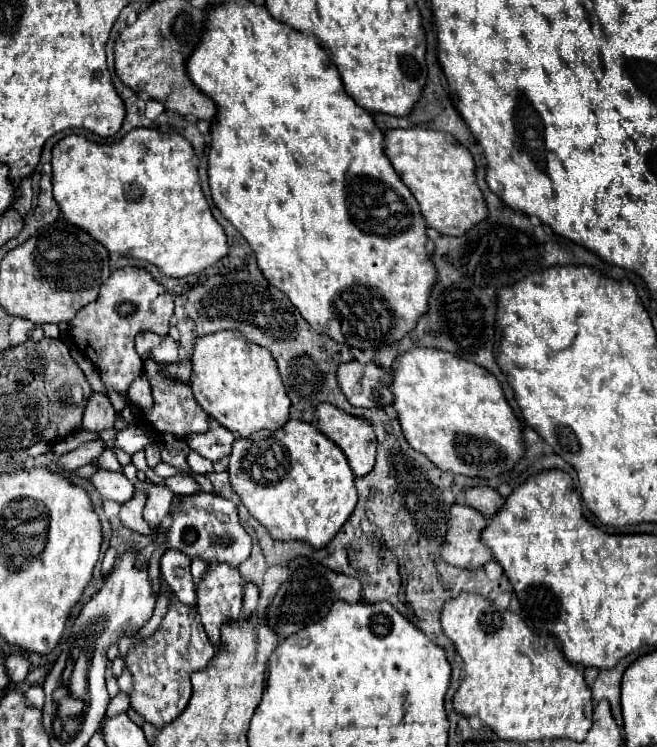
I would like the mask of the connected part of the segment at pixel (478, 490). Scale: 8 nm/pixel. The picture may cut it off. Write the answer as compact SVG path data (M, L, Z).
M469 487L463 491L465 505L477 509L485 517L491 517L503 503L503 497L493 487Z

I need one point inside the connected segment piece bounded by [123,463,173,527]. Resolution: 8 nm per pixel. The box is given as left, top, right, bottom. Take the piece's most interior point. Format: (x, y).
(158, 498)

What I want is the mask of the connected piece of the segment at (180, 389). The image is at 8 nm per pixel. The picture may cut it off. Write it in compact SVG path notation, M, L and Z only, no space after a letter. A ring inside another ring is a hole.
M149 359L145 361L143 367L151 389L153 389L153 409L149 415L141 415L141 421L149 421L151 429L155 433L175 433L177 437L187 437L191 433L199 433L199 431L207 431L209 429L209 415L203 411L203 407L197 403L197 399L193 397L193 391L189 385L177 383L173 379L167 379L159 373L159 367Z

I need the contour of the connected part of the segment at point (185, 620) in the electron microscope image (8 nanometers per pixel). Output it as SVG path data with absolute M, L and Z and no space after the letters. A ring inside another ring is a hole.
M173 599L159 629L137 647L129 649L125 663L133 675L131 707L155 727L171 723L187 707L191 697L191 673L203 671L215 655L215 647L209 643L205 629L195 607L185 607Z

